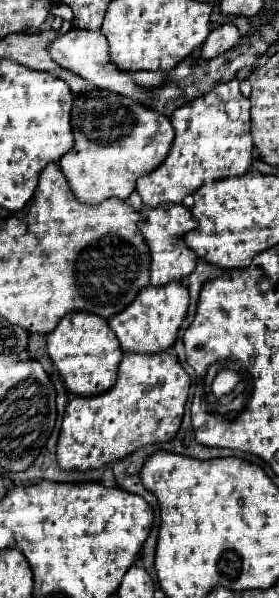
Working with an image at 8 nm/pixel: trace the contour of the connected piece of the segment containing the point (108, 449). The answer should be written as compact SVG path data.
M171 351L123 355L117 381L109 391L93 397L73 397L67 403L57 441L57 461L61 469L97 469L127 457L139 447L173 439L181 427L189 381L189 373Z

